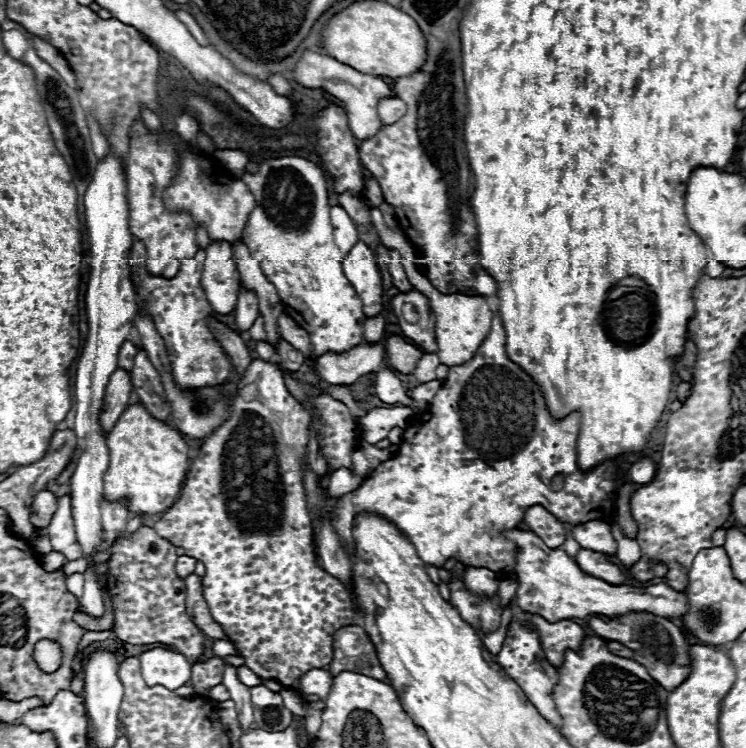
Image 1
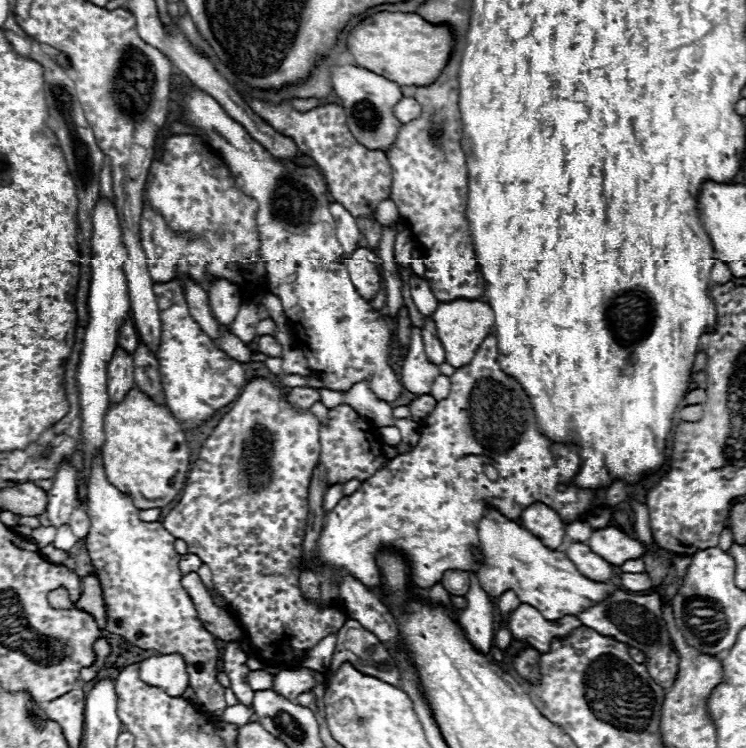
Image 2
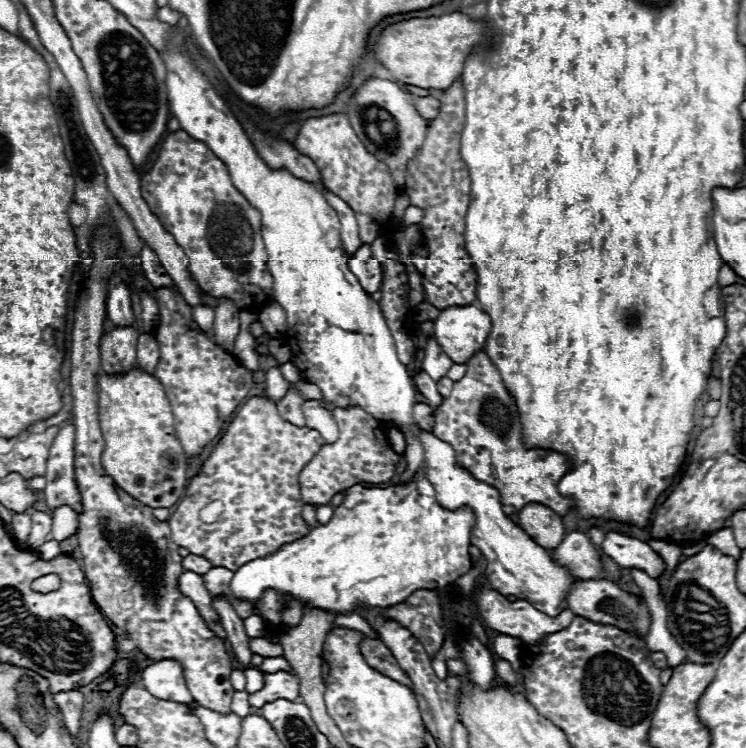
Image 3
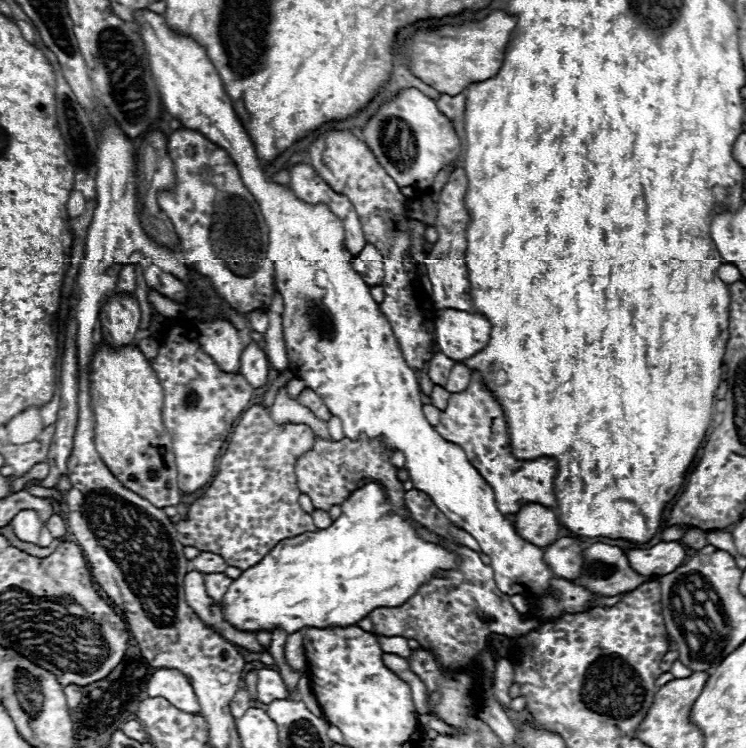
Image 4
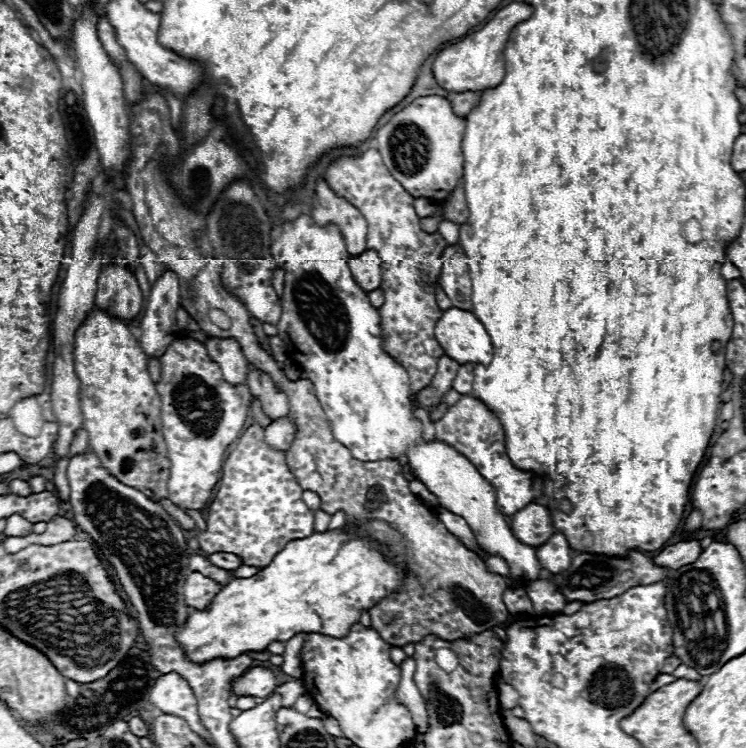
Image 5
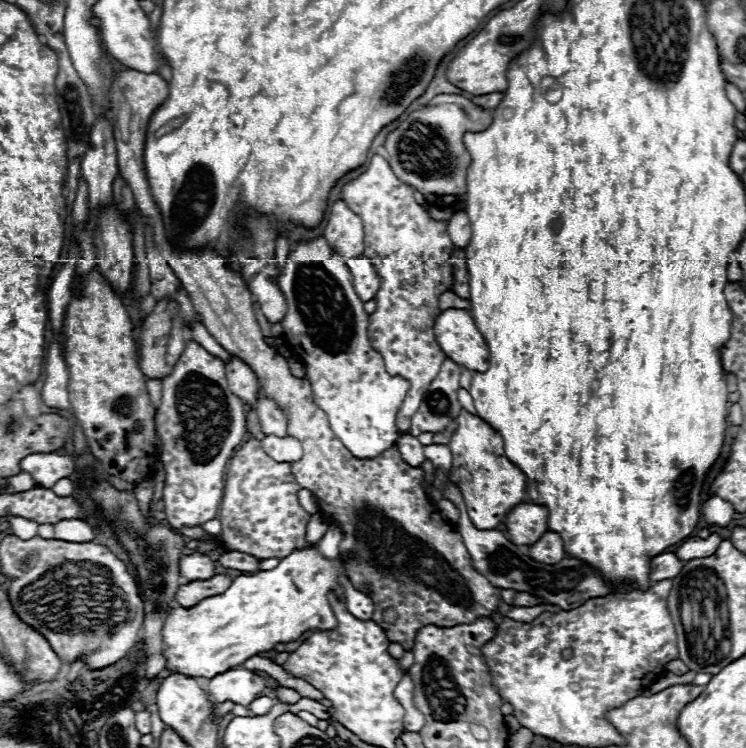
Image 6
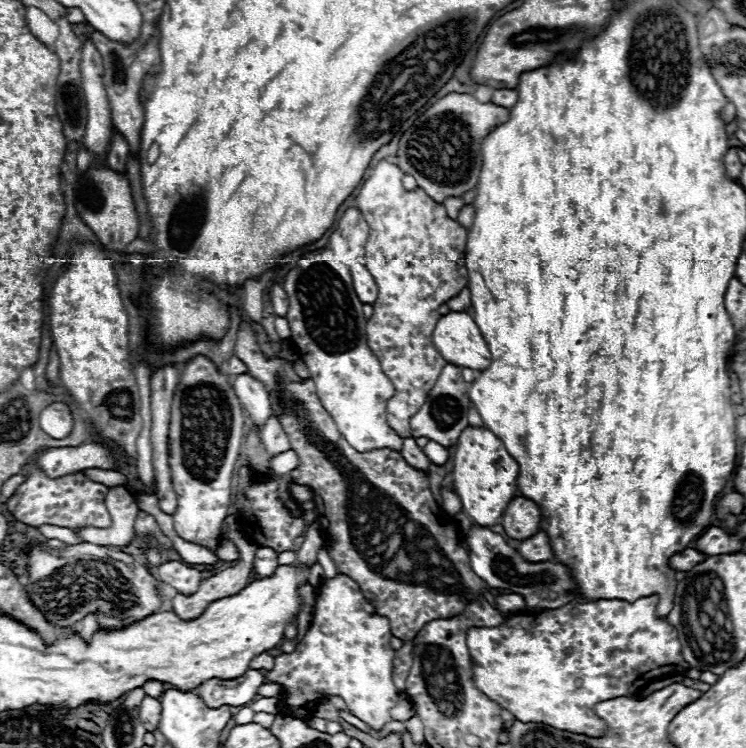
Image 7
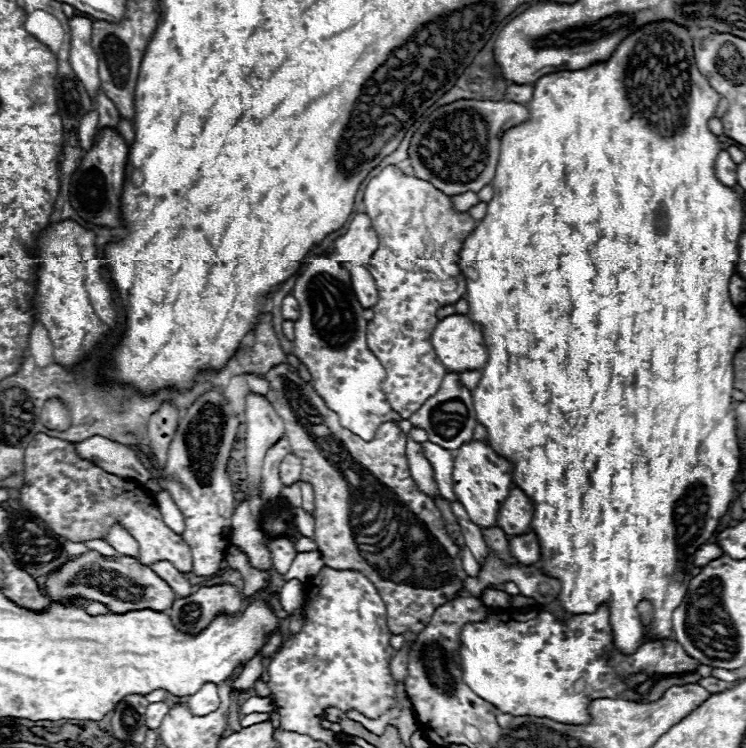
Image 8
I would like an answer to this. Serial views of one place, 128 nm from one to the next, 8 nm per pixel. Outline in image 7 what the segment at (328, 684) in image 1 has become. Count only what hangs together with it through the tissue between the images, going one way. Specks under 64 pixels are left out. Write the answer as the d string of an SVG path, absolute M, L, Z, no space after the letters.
M250 668L240 678L232 678L232 680L212 678L208 682L200 684L196 690L210 708L218 708L224 704L242 706L242 704L254 700L254 696L262 684L264 684L262 672Z

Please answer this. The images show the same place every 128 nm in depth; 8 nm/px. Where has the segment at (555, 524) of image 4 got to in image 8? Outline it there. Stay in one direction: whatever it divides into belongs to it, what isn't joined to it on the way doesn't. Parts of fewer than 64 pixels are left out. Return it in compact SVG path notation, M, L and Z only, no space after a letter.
M512 488L508 498L504 500L500 512L498 512L496 524L506 534L518 536L518 534L530 532L530 522L532 522L532 502L530 502L530 498L522 490Z

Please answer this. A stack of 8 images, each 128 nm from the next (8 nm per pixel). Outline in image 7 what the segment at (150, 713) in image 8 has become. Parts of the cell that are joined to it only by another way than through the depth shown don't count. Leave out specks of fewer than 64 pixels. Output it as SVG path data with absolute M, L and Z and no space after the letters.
M146 696L142 706L140 706L140 720L144 722L144 728L148 732L154 732L158 728L158 722L160 722L160 700L158 698L152 698L152 696Z

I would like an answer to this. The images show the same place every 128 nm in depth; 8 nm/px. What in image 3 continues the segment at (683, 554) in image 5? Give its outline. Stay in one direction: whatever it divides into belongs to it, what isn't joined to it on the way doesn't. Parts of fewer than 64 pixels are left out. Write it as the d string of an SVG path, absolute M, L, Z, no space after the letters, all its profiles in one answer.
M608 532L600 548L620 568L640 568L652 578L658 578L664 572L664 560L642 540L618 532Z

